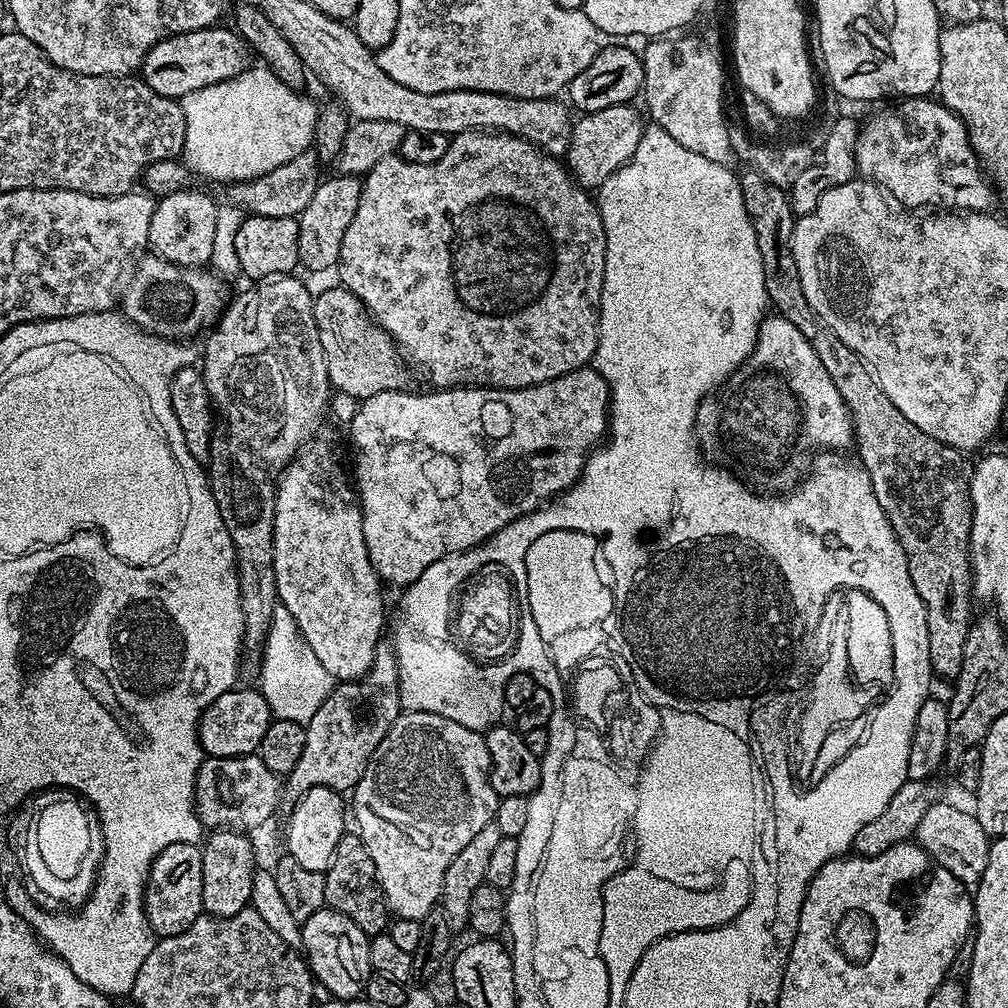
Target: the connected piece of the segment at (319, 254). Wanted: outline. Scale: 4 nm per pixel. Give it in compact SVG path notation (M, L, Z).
M335 174L329 180L321 179L314 196L302 210L298 219L298 254L300 264L308 267L312 272L324 272L327 268L335 269L340 263L340 251L342 250L342 234L346 234L346 226L356 213L356 203L360 200L359 176L346 176Z

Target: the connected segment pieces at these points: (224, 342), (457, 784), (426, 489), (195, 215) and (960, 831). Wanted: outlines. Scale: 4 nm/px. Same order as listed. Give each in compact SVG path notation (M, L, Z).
M296 274L268 276L248 286L252 288L225 307L208 345L202 348L202 371L213 409L219 419L221 416L228 423L232 431L229 433L269 469L287 468L297 452L313 439L312 431L330 412L333 386L328 381L326 358L312 313L314 296L298 277Z
M401 711L400 717L390 726L386 738L374 750L374 754L368 759L368 765L364 773L360 775L360 781L356 784L350 796L350 812L356 815L355 831L360 837L360 841L366 846L370 858L374 862L376 880L380 888L384 891L384 901L388 903L388 911L393 917L402 920L425 919L424 915L433 907L437 907L442 890L442 878L446 878L446 870L454 858L458 858L458 853L474 839L474 834L482 830L482 826L493 823L496 819L498 802L500 797L496 795L494 786L488 777L490 770L490 756L486 750L484 736L479 732L470 730L466 726L458 726L458 722L450 722L450 718L442 718L442 714L430 714L429 712L405 712Z
M585 366L574 370L570 374L562 374L562 378L554 378L550 382L542 382L535 384L532 388L493 388L491 386L453 386L443 390L428 390L432 392L412 392L413 390L401 390L398 392L383 392L382 394L374 394L370 398L359 401L356 406L356 413L350 423L352 430L352 444L356 447L356 480L354 476L354 487L356 495L360 497L360 513L364 515L364 537L366 538L366 546L368 547L368 557L374 566L374 570L379 574L381 581L385 585L401 584L407 586L419 578L422 570L426 570L426 566L434 566L434 562L438 562L438 558L449 556L455 552L465 552L471 548L475 548L484 543L493 536L498 530L502 530L510 522L514 522L520 516L525 516L536 511L537 508L549 503L553 498L560 495L561 492L572 487L580 478L581 472L584 471L584 464L588 457L592 455L594 449L605 439L608 430L608 384L602 378L602 374L598 374L595 368Z
M196 186L159 197L148 235L151 251L172 264L179 264L181 268L207 265L212 260L214 222L217 215L218 207L216 208L215 202L206 193L199 192Z
M937 802L930 806L930 810L926 810L922 822L918 822L914 840L926 854L930 854L932 860L938 862L938 866L950 870L950 874L954 874L954 878L958 878L965 886L980 883L988 861L990 837L986 830L982 830L978 818L969 809L967 812L956 804Z

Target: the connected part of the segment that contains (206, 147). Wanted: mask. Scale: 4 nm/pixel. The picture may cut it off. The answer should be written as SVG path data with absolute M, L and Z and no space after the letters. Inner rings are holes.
M266 66L259 67L247 67L234 78L180 97L180 109L186 118L182 160L197 177L221 180L222 185L229 186L237 181L256 179L313 147L318 104L307 100L303 91L290 87Z

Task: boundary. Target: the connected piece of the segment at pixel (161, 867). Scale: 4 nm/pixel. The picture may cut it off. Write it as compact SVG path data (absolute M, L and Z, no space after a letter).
M175 844L166 846L162 854L158 854L148 869L148 886L144 890L144 913L148 926L157 937L177 936L182 930L189 928L204 912L202 902L202 851L194 844Z

